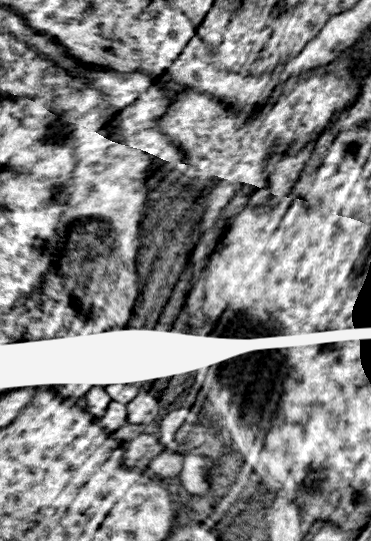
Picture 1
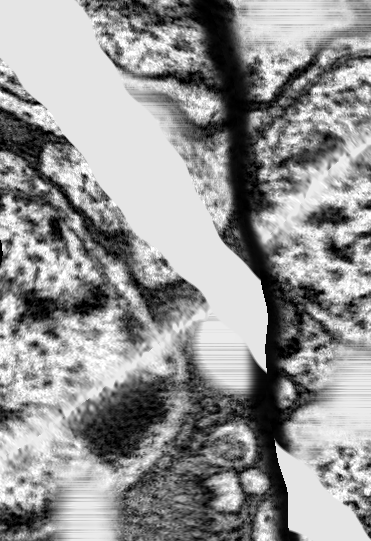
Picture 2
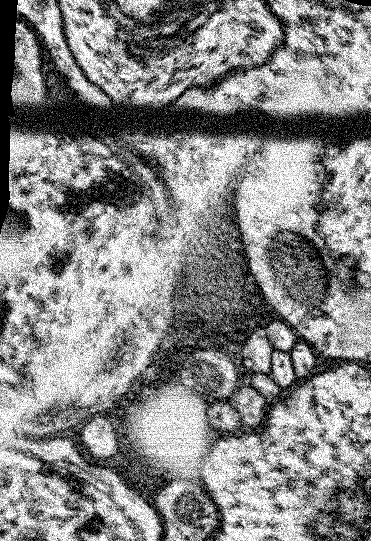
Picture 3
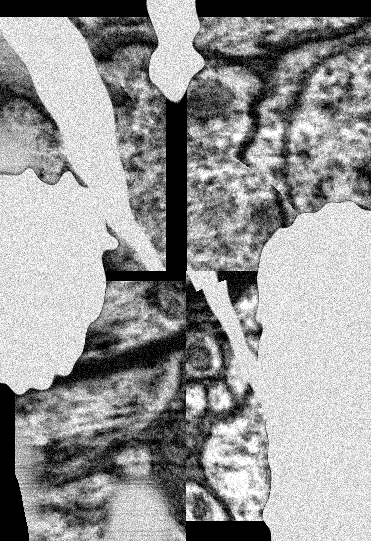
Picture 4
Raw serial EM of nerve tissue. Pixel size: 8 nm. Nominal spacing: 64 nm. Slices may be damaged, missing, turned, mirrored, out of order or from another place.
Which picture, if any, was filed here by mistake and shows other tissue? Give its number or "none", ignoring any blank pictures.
none

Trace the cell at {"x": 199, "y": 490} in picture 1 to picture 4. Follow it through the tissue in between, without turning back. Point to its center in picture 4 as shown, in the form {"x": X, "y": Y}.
{"x": 192, "y": 402}

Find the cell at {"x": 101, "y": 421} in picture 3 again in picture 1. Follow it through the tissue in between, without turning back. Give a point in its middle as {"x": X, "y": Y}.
{"x": 285, "y": 533}

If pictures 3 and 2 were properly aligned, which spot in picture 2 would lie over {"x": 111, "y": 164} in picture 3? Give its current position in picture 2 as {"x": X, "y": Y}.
{"x": 76, "y": 265}

